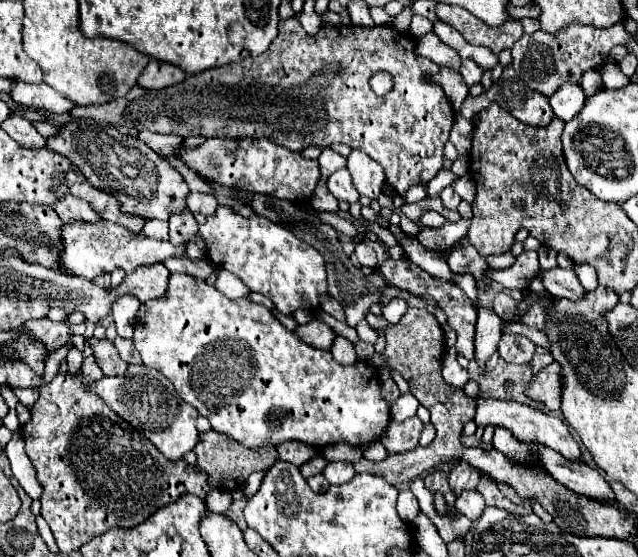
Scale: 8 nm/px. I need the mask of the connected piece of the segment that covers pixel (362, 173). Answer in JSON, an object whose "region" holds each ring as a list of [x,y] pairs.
{"region":[[[352,150],[346,162],[346,170],[352,176],[352,184],[354,188],[362,194],[362,196],[370,196],[370,198],[378,198],[380,196],[380,184],[384,182],[384,174],[382,174],[382,166],[378,166],[378,162],[370,160],[366,154]]]}

